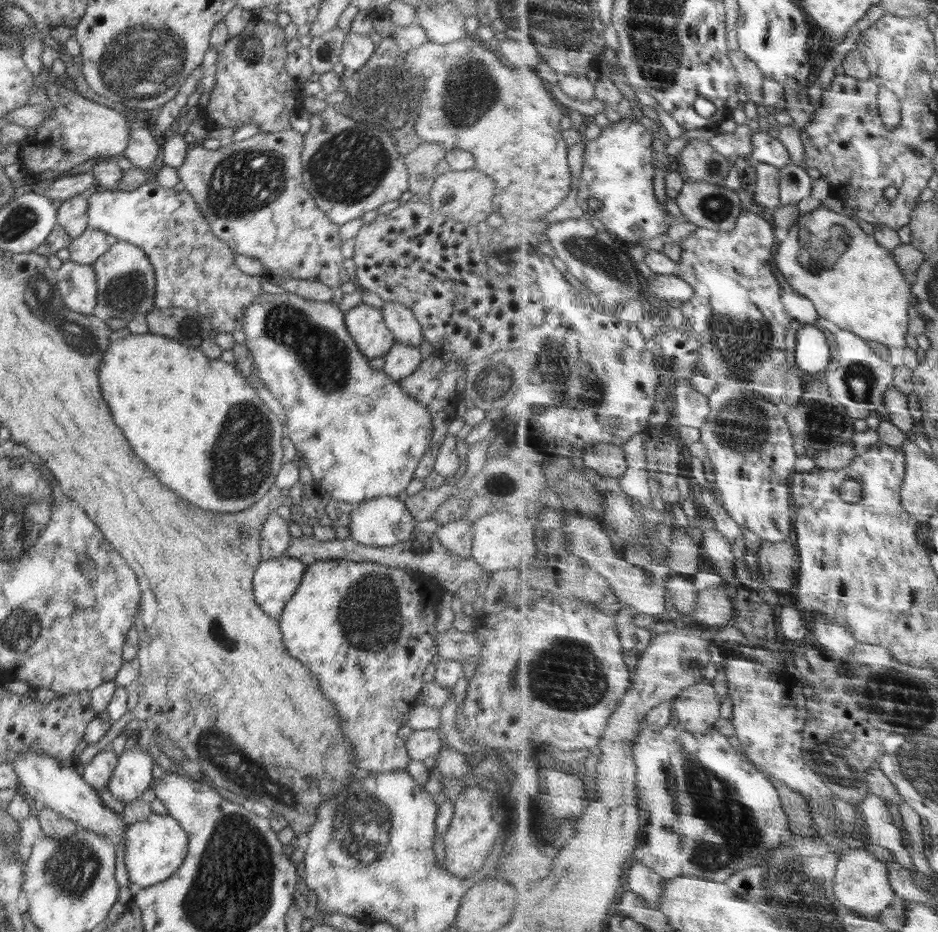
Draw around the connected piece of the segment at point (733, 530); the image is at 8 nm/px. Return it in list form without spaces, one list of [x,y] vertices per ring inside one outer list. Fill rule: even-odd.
[[[701,487],[701,492],[701,504],[707,508],[717,528],[722,531],[722,534],[730,541],[733,554],[738,559],[744,559],[744,556],[749,554],[750,550],[748,550],[748,546],[746,546],[746,538],[744,538],[742,525],[731,515],[724,504],[720,505],[712,491]]]

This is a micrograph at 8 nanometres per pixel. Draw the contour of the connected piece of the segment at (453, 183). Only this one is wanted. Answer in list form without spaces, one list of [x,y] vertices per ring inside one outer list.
[[[450,170],[435,178],[429,192],[430,205],[434,211],[438,211],[443,216],[476,226],[483,221],[495,221],[492,204],[494,193],[495,184],[490,176],[484,176],[482,172],[476,172],[476,170]]]

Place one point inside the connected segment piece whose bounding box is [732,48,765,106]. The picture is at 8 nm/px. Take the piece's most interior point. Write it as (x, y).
(752, 78)

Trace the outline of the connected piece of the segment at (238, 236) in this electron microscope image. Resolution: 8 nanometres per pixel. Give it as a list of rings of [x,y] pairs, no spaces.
[[[292,130],[258,134],[240,142],[222,144],[218,150],[207,150],[201,143],[187,156],[178,168],[180,184],[188,191],[208,221],[214,236],[223,240],[234,253],[245,254],[260,260],[266,273],[320,281],[332,288],[352,281],[344,267],[343,240],[339,226],[333,224],[324,212],[320,212],[314,199],[303,185],[301,163],[304,136]]]

